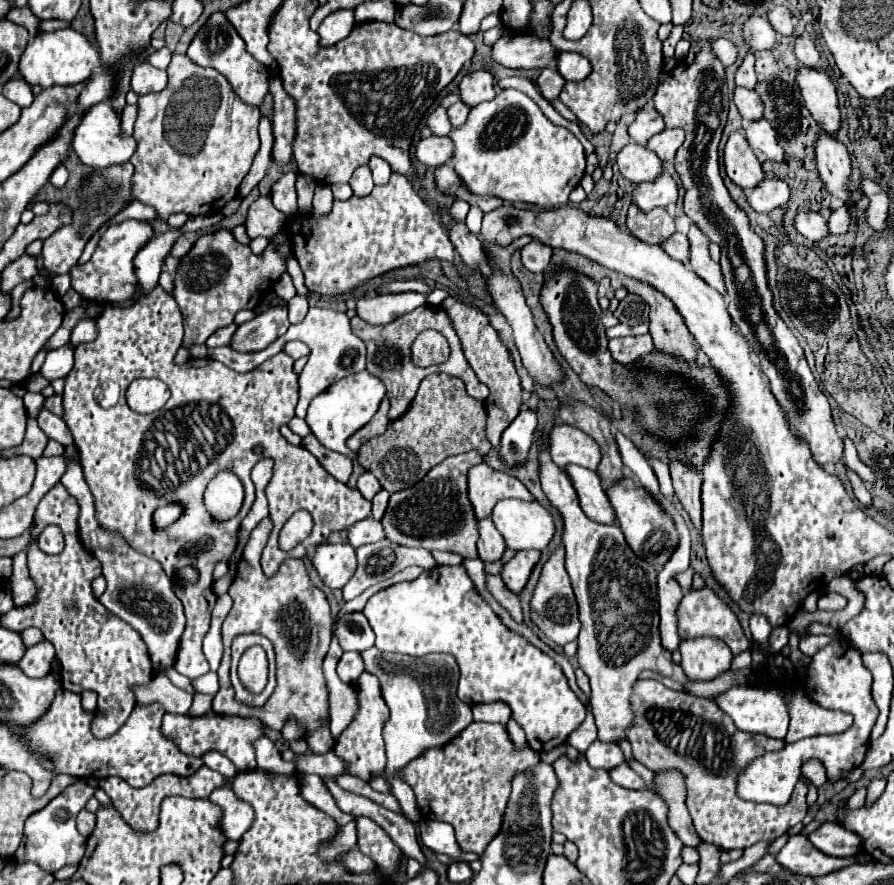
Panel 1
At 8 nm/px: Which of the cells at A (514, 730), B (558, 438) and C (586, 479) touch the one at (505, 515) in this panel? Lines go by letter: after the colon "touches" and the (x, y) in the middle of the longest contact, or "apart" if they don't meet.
A: apart
B: apart
C: apart

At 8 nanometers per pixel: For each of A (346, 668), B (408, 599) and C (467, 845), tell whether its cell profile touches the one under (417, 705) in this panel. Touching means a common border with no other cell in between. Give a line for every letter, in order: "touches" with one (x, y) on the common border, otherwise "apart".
A: touches (363, 661)
B: touches (458, 676)
C: touches (439, 750)

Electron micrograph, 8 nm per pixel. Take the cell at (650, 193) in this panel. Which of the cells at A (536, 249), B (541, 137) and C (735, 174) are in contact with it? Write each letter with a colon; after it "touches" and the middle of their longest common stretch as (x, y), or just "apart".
A: apart
B: apart
C: apart

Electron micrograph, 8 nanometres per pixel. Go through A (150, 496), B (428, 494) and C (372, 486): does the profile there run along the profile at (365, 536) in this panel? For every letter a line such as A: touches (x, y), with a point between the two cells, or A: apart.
A: touches (358, 521)
B: touches (384, 529)
C: apart

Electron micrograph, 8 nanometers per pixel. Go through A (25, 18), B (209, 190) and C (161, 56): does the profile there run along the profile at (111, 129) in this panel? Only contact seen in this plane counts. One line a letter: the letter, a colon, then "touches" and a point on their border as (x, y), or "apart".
A: apart
B: touches (136, 147)
C: apart

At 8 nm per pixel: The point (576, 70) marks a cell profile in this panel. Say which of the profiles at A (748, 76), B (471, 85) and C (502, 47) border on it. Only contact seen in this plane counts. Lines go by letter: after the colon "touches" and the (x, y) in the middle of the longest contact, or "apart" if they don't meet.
A: apart
B: apart
C: touches (557, 58)

